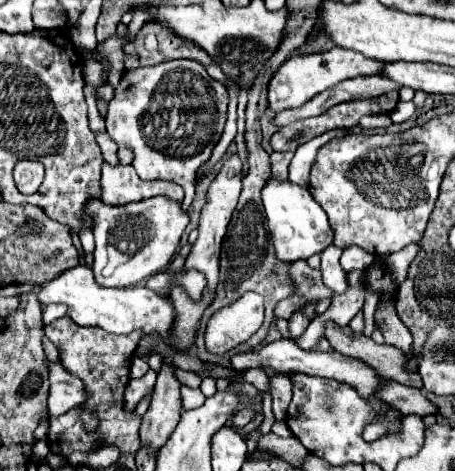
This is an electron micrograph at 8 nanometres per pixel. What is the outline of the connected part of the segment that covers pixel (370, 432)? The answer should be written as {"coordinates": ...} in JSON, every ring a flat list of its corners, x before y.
{"coordinates":[[388,405,388,409,382,415,378,415,378,419,374,419,374,423,366,425,366,429,362,433,364,441,376,441,378,437,384,437,386,433,398,433,402,417,404,415,398,409]]}

